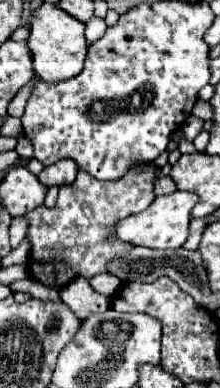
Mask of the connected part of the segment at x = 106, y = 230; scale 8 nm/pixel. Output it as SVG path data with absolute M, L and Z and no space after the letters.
M132 164L128 176L116 182L100 182L88 176L86 172L78 172L76 180L68 188L60 188L60 196L54 208L40 206L26 214L28 226L28 240L32 242L30 252L30 272L32 278L50 286L62 288L78 276L92 278L104 272L104 264L112 260L112 256L120 256L120 252L132 250L130 244L120 244L114 238L114 224L130 214L136 214L150 206L156 198L152 194L154 188L154 174L158 168L148 164Z

